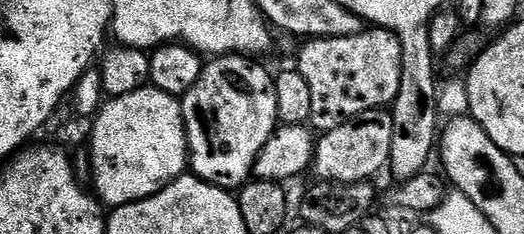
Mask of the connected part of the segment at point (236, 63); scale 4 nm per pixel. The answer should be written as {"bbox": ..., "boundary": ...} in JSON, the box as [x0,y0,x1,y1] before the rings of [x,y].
{"bbox":[180,55,279,191],"boundary":[[[226,55],[210,60],[196,83],[180,98],[185,116],[185,131],[189,136],[189,156],[192,176],[220,189],[237,191],[254,176],[253,168],[263,147],[279,128],[277,119],[277,82],[274,74],[261,65],[252,65],[245,55]]]}

